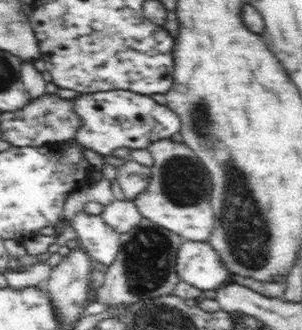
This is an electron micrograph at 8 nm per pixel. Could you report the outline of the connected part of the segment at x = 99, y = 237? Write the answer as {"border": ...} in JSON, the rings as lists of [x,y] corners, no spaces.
{"border":[[[87,207],[75,212],[72,227],[82,249],[93,259],[109,266],[119,246],[119,235],[113,231],[100,214],[88,214]]]}

